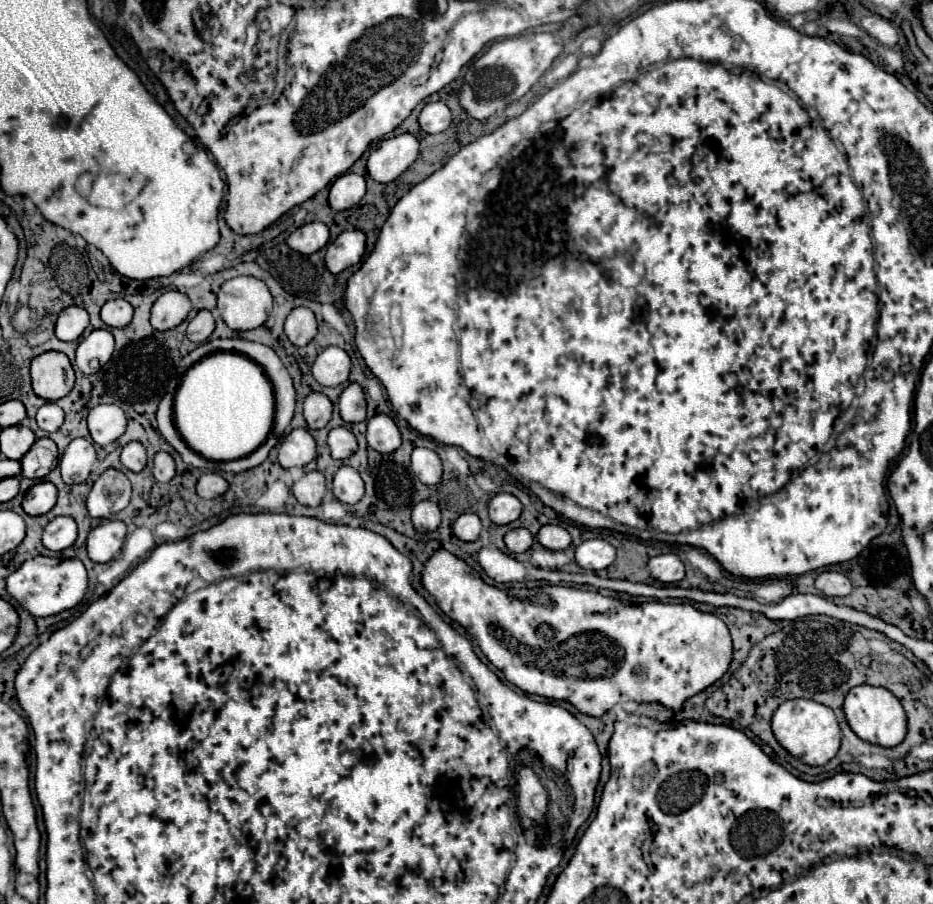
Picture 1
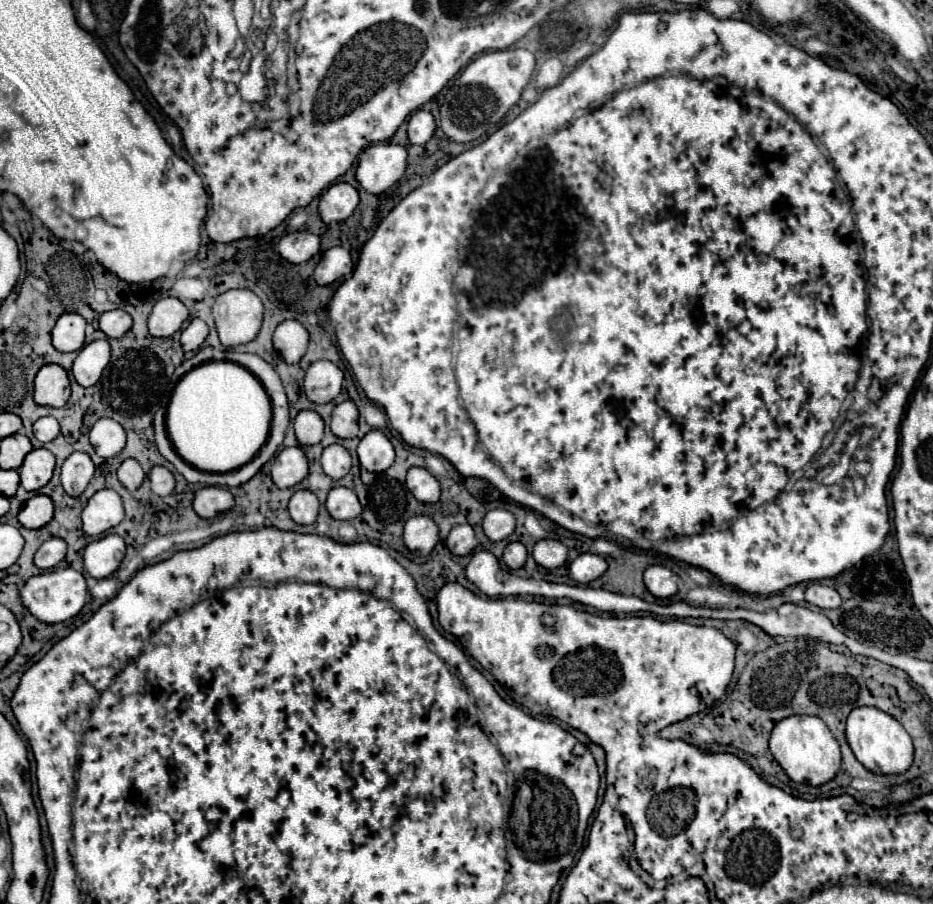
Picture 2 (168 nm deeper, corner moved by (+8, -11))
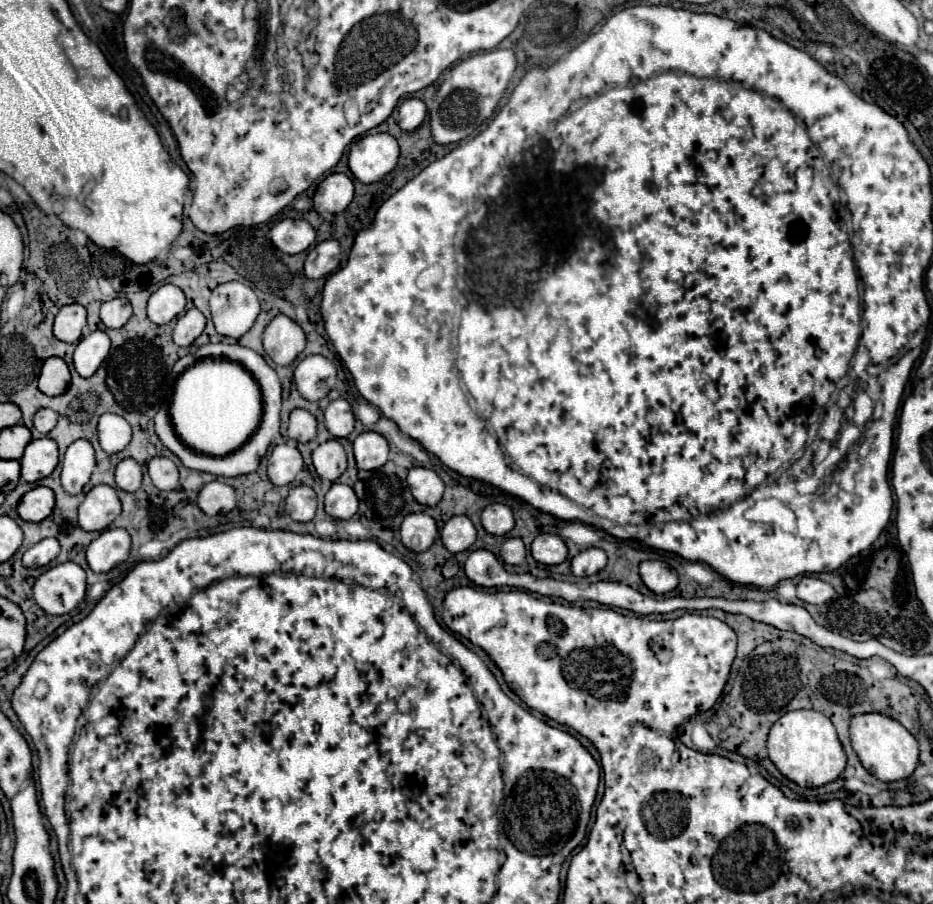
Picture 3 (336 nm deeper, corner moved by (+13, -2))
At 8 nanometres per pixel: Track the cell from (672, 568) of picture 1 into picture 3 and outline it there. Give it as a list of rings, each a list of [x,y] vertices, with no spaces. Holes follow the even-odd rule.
[[[646,560],[640,564],[640,576],[642,582],[654,592],[654,594],[666,594],[672,592],[678,586],[678,574],[660,560]]]

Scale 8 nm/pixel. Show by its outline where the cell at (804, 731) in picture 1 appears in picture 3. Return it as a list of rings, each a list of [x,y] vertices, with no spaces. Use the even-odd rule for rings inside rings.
[[[792,710],[784,714],[770,730],[768,756],[788,780],[802,788],[820,788],[834,782],[846,768],[846,754],[832,722],[818,710]]]

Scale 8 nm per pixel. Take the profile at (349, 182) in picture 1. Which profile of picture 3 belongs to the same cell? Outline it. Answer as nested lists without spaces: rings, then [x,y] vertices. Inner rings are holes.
[[[328,174],[316,188],[314,210],[318,214],[342,212],[354,196],[354,184],[346,174]]]

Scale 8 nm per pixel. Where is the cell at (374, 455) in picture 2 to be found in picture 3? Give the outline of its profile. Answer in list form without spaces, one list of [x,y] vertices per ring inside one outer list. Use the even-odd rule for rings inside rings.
[[[362,432],[354,440],[354,458],[360,470],[378,470],[388,462],[388,442],[378,432]]]

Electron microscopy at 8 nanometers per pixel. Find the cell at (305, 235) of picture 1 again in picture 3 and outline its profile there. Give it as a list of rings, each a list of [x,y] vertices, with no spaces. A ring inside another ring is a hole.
[[[282,220],[270,230],[272,244],[286,254],[304,252],[316,238],[316,230],[306,220]]]

